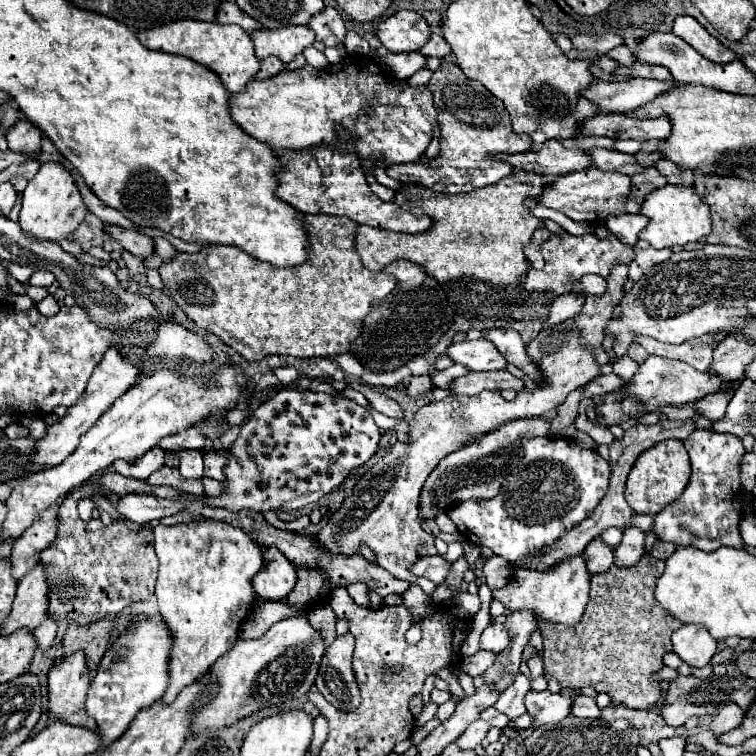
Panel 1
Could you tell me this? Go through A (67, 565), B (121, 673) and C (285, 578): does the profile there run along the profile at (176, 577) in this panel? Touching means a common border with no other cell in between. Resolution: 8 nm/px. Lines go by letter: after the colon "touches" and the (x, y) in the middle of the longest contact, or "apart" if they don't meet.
A: touches (157, 558)
B: touches (169, 653)
C: touches (257, 572)

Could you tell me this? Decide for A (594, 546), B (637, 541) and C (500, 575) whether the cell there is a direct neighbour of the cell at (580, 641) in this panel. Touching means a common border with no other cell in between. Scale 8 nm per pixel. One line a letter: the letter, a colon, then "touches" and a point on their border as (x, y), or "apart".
A: touches (603, 571)
B: touches (629, 566)
C: apart

